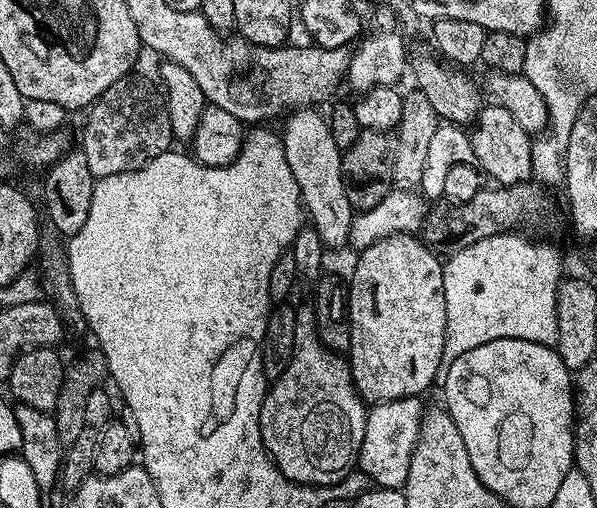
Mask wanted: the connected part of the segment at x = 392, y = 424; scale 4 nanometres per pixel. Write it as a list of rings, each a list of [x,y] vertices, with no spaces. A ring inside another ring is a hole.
[[[407,397],[397,401],[387,401],[368,409],[358,469],[368,476],[373,486],[403,490],[406,475],[410,475],[410,457],[414,455],[420,424],[426,412],[426,405],[422,402],[420,397]]]

